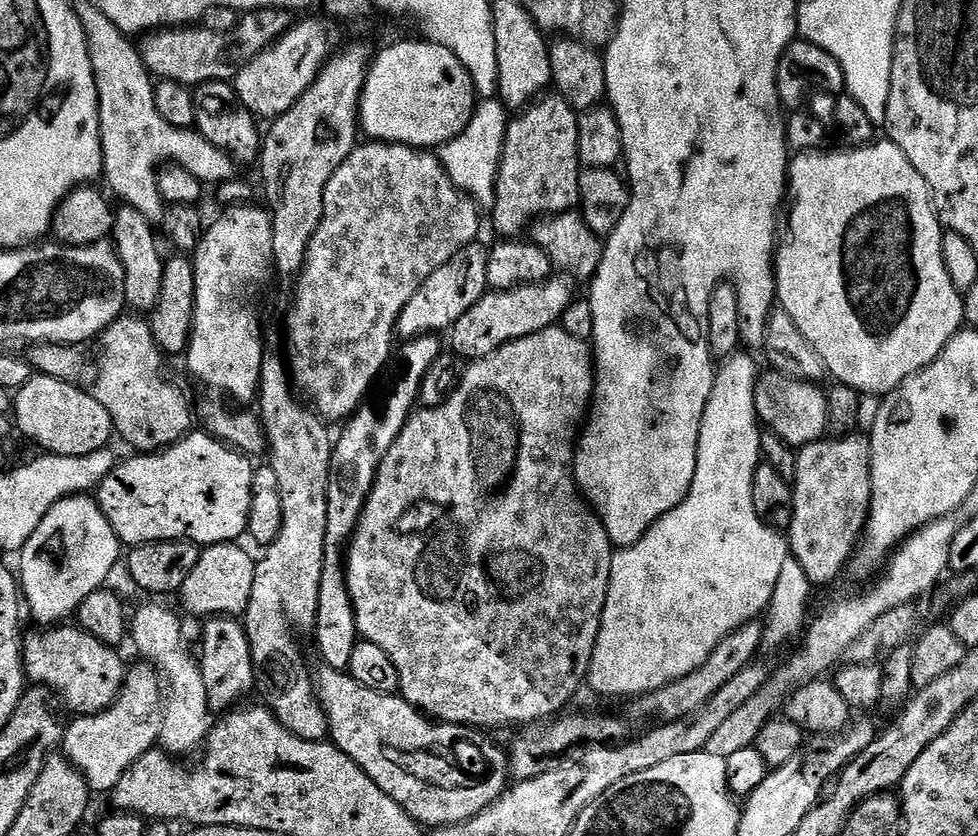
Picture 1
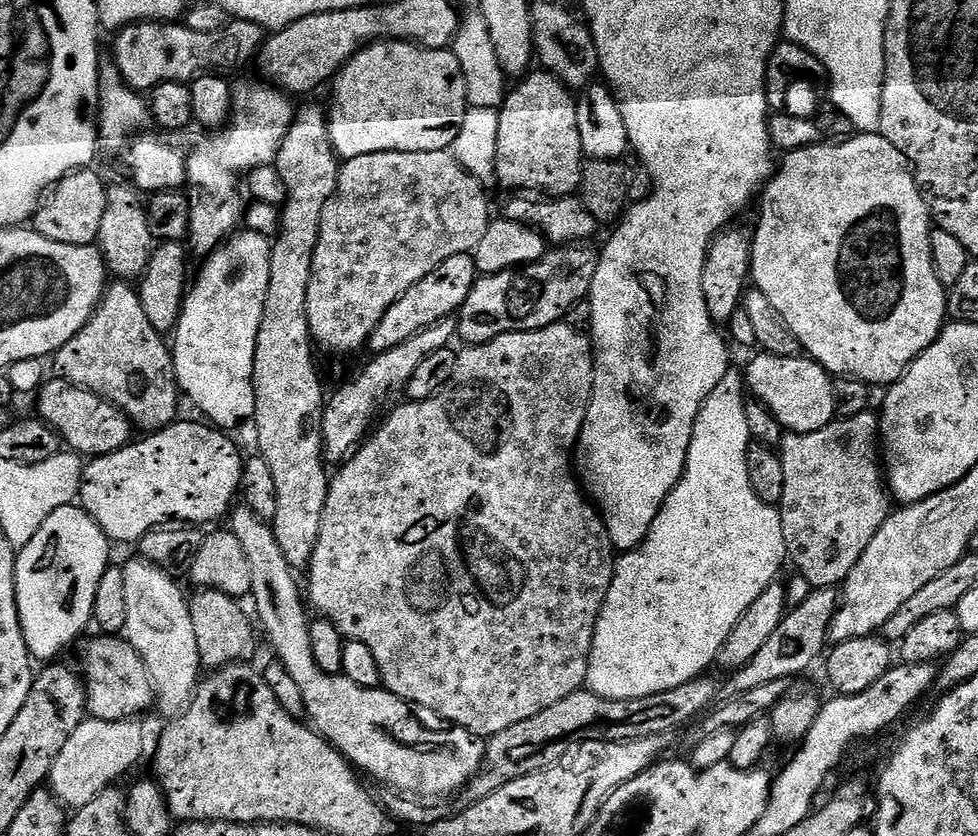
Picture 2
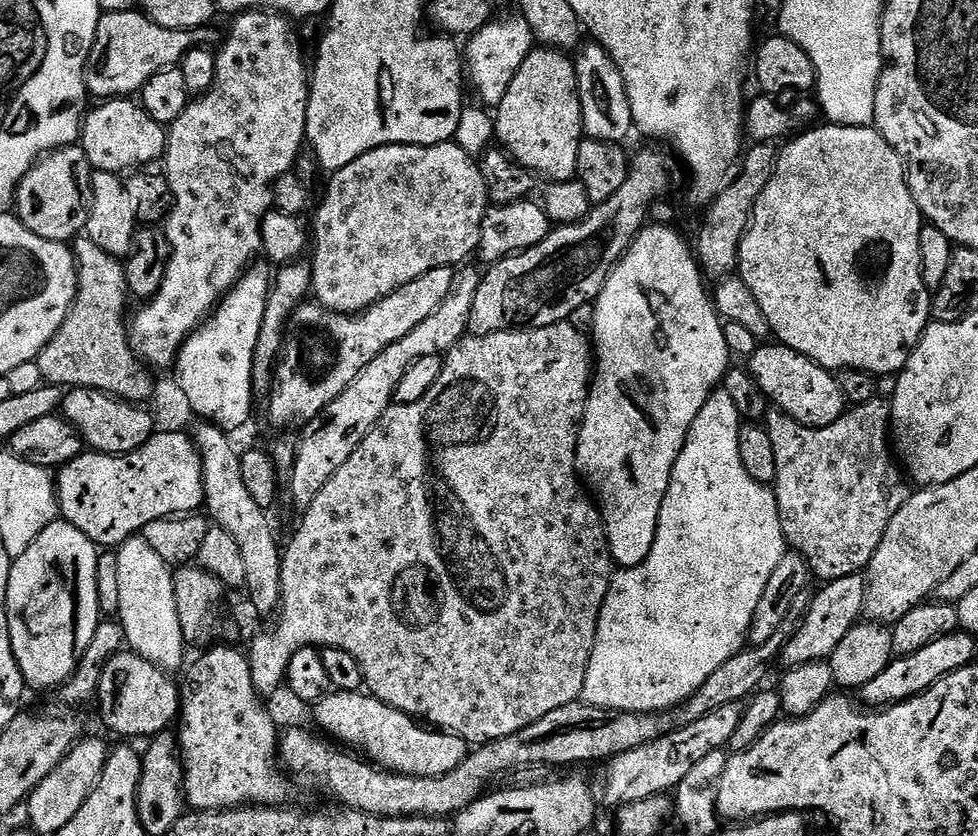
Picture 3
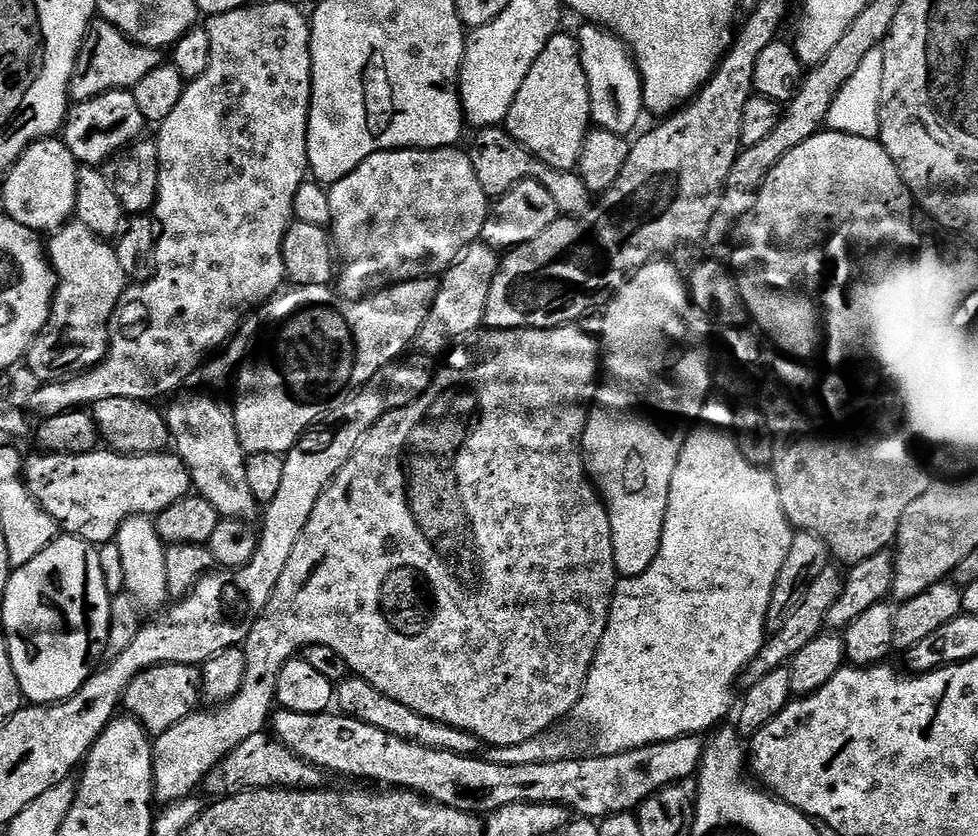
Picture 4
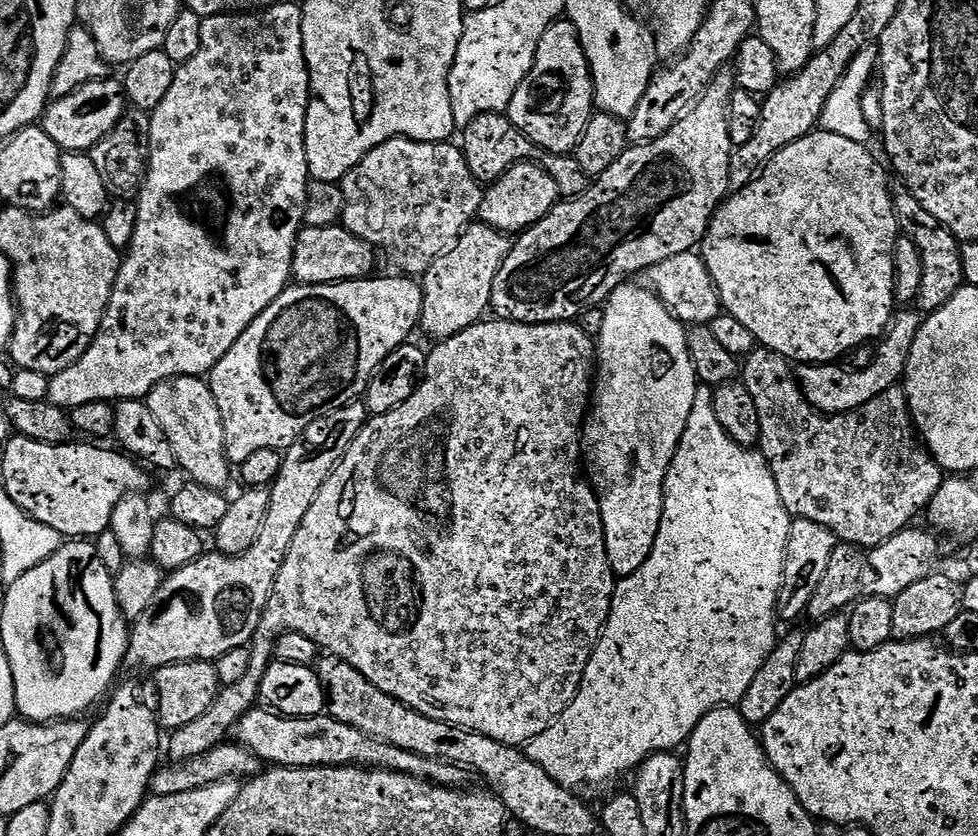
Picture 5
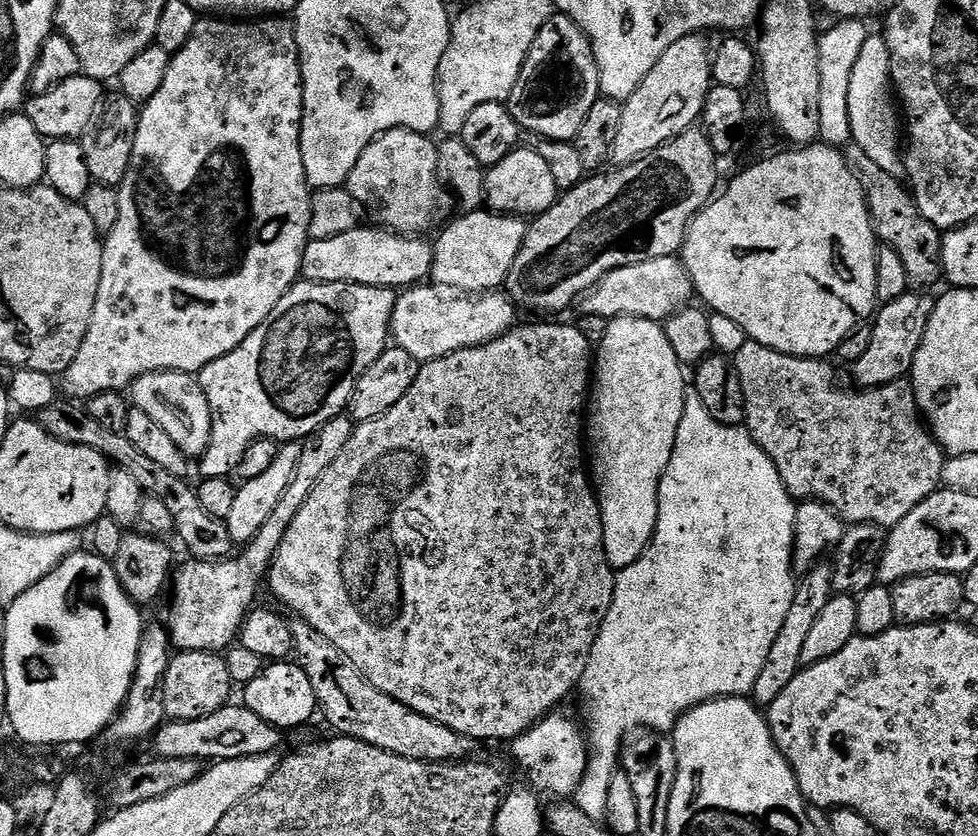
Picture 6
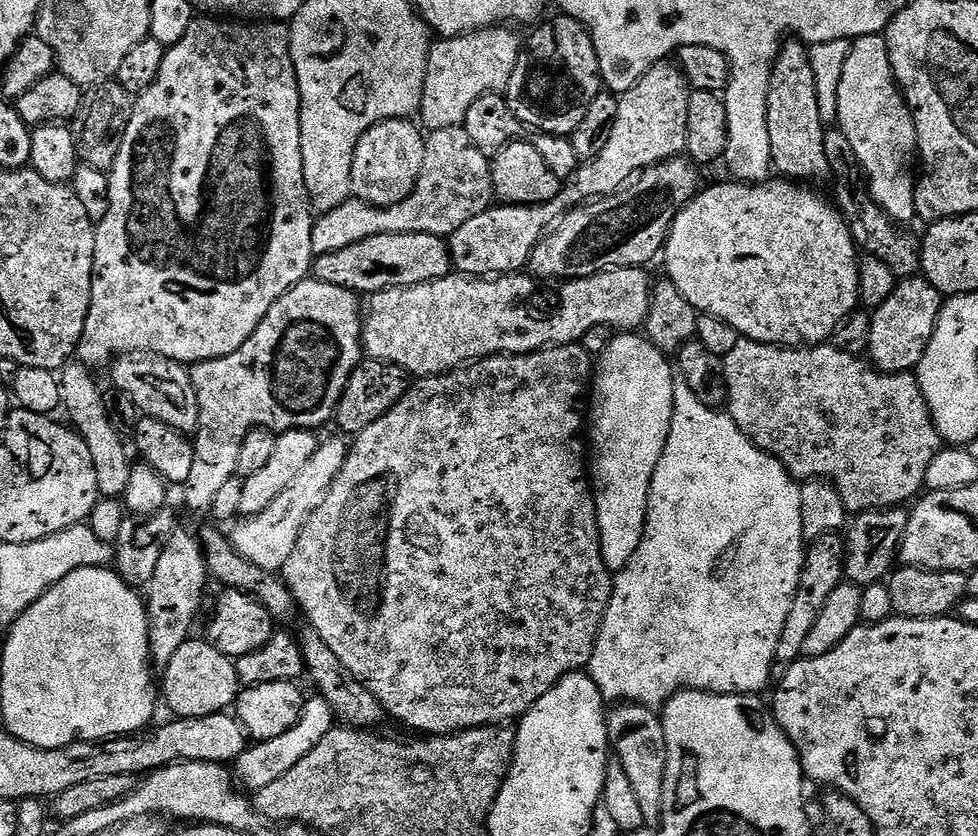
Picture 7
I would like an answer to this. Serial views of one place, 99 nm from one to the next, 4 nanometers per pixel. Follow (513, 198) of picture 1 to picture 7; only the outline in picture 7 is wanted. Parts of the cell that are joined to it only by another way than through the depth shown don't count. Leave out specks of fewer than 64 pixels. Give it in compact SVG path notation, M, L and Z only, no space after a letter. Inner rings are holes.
M556 14L553 20L548 20L541 28L534 29L532 37L523 45L518 62L514 66L514 74L510 74L506 99L510 110L514 110L514 114L522 122L555 136L571 137L572 131L586 114L586 106L594 102L600 91L602 81L598 54L594 50L590 34L574 17Z

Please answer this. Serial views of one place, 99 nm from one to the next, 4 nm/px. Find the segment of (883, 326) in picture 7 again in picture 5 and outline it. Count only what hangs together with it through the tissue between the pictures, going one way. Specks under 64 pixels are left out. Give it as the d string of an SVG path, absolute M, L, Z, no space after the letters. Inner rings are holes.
M897 311L888 331L875 345L870 366L865 368L849 368L836 362L799 365L795 369L796 380L804 391L804 397L817 412L823 412L825 416L837 416L843 412L858 410L858 406L866 406L866 402L870 402L870 398L878 398L882 390L897 387L903 381L910 350L914 346L914 338L918 338L921 323L922 316L919 311Z

